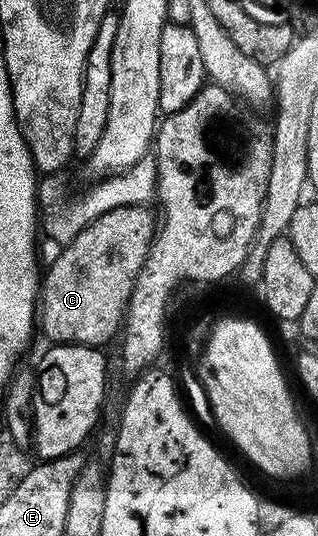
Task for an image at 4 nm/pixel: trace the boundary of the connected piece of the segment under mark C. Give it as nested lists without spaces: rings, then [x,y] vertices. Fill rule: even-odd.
[[[144,204],[121,205],[95,218],[72,242],[60,249],[53,265],[44,269],[39,293],[39,332],[53,344],[87,344],[105,346],[122,331],[129,296],[141,267],[149,257],[155,239],[152,207]]]

